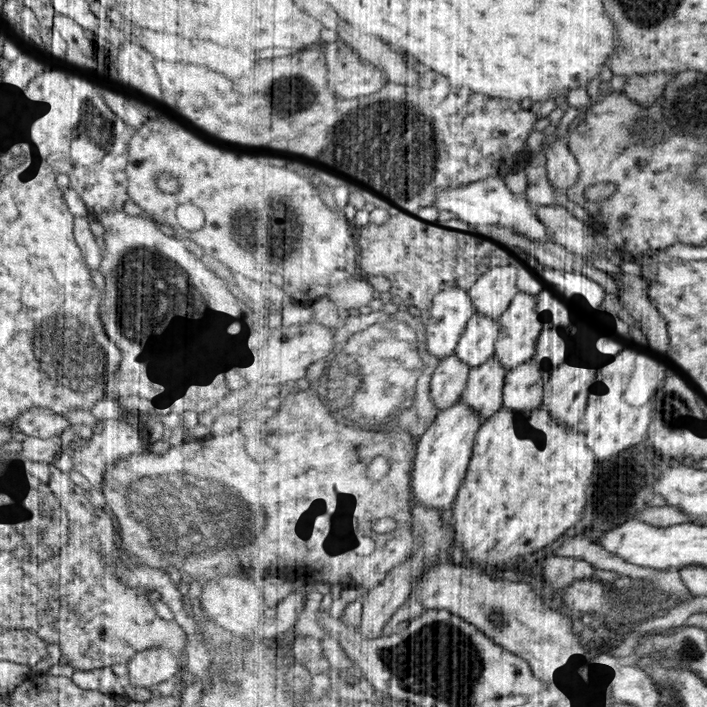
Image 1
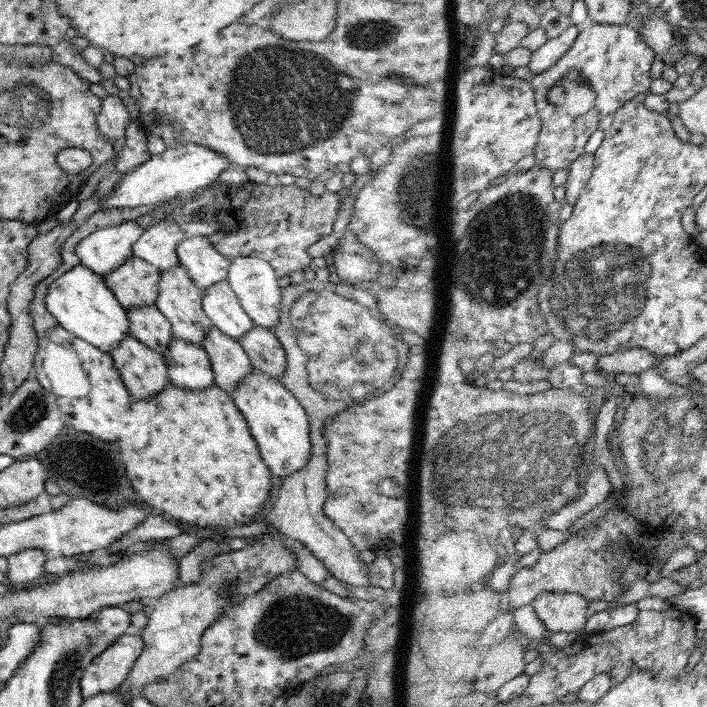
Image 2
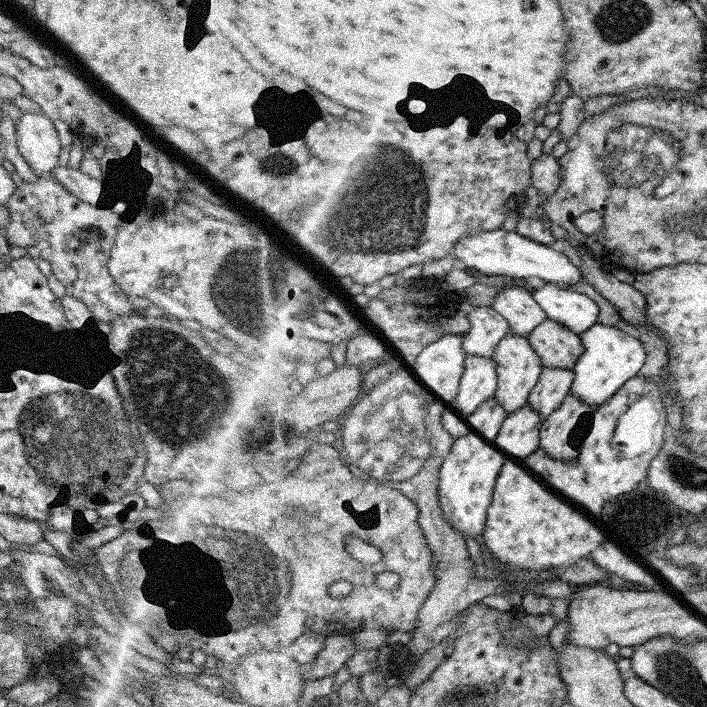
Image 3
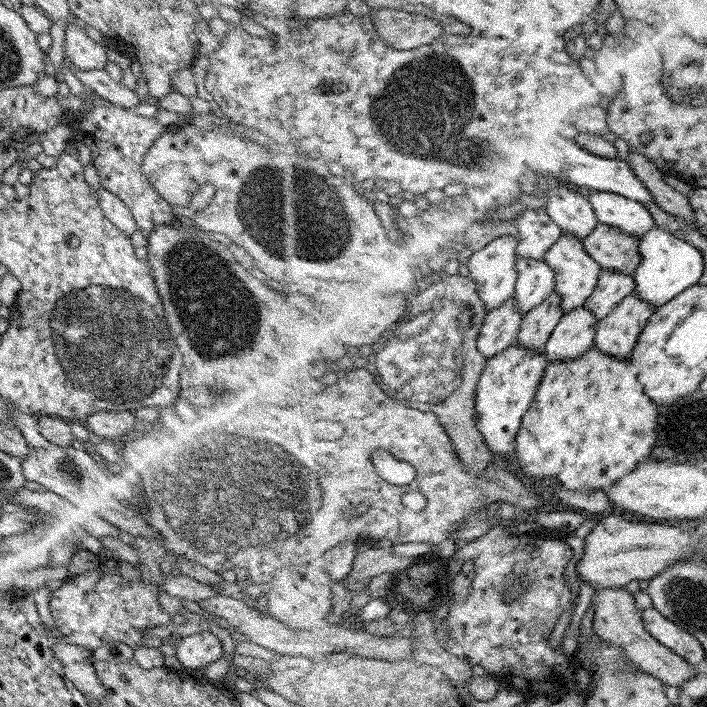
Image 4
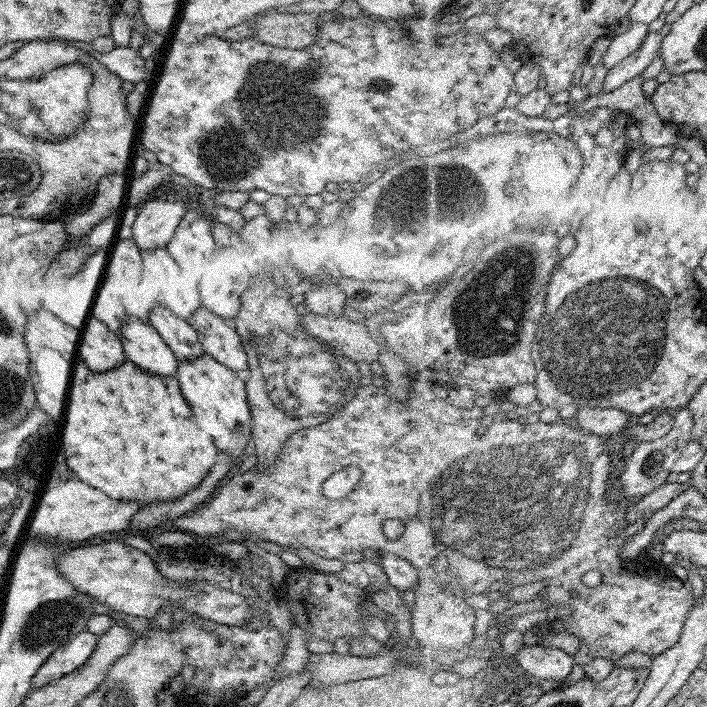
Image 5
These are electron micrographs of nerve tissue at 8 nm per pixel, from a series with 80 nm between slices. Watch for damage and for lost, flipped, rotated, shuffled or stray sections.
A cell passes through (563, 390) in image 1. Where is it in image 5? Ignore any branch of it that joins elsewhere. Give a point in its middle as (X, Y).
(99, 350)

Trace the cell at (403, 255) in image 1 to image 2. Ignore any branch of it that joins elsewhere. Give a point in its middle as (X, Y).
(273, 224)

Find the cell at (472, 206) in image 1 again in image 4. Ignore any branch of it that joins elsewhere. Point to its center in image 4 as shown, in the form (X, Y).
(564, 160)

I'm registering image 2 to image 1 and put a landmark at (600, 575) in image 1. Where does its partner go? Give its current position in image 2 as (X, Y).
(123, 557)

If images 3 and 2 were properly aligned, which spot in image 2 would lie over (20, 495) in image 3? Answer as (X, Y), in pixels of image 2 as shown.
(666, 334)

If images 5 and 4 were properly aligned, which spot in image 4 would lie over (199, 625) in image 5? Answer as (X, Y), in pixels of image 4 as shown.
(537, 605)

